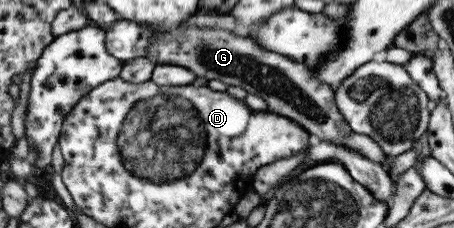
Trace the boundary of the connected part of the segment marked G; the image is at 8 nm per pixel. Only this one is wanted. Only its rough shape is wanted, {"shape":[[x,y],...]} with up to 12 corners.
{"shape":[[219,27],[158,34],[147,57],[240,86],[268,113],[383,166],[309,67]]}

